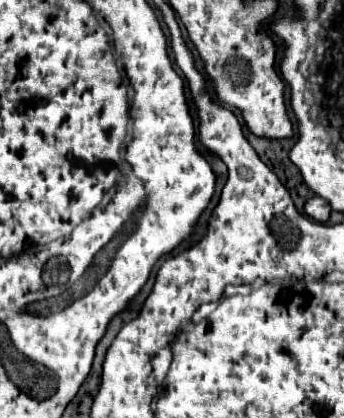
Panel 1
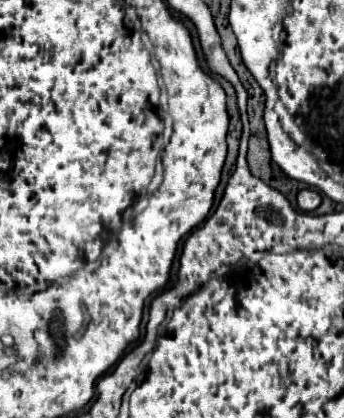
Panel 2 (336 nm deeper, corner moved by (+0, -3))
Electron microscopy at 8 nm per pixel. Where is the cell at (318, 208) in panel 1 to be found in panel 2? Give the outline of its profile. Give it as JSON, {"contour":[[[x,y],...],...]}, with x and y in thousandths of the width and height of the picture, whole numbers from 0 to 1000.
{"contour":[[[884,450],[866,459],[866,498],[872,502],[890,502],[890,507],[907,507],[930,493],[936,483],[936,469],[919,459],[919,455],[901,455],[901,450]]]}

